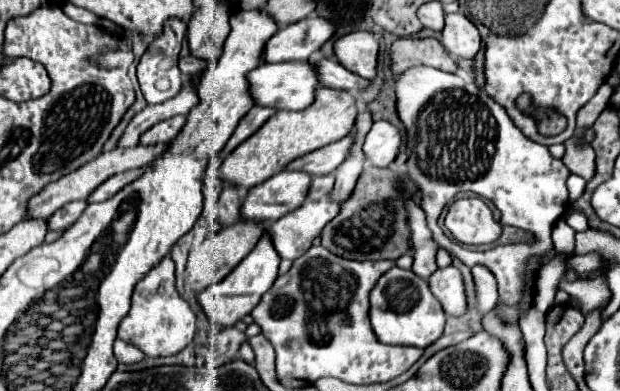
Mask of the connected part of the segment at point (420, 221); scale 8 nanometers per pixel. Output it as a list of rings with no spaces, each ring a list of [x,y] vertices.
[[[409,196],[409,200],[405,200],[405,210],[409,216],[409,230],[411,230],[411,242],[413,242],[413,266],[411,270],[427,280],[435,270],[435,252],[437,252],[437,244],[431,240],[431,232],[425,224],[425,212],[419,208],[417,200],[413,200]]]

